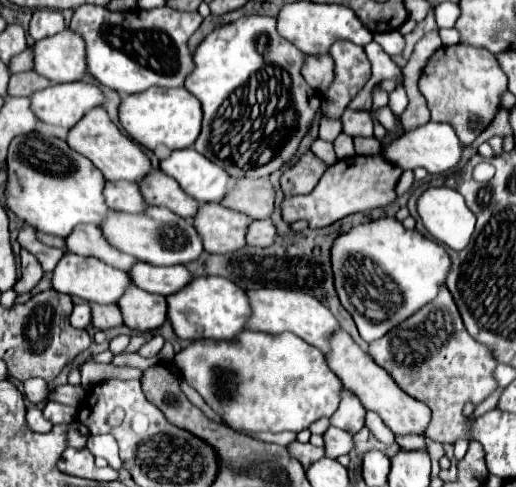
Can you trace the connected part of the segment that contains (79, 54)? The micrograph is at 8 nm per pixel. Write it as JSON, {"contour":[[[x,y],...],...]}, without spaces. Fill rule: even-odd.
{"contour":[[[65,28],[63,32],[35,42],[35,70],[49,78],[53,84],[79,82],[89,72],[87,70],[87,50],[85,40]]]}

